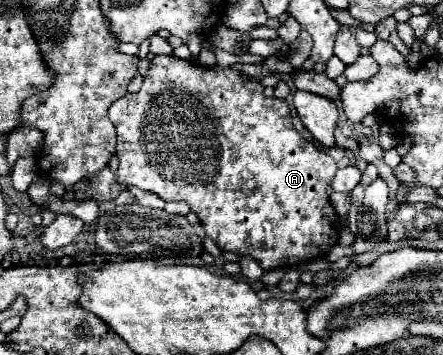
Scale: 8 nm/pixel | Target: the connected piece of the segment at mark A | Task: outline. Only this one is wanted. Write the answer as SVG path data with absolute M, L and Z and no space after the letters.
M155 56L151 60L149 72L143 78L143 86L137 94L125 94L123 98L119 98L111 108L109 108L109 120L113 122L115 130L117 130L117 156L119 156L119 172L117 172L117 180L125 186L137 186L141 190L149 190L153 194L157 194L159 198L167 200L167 202L187 202L189 208L197 214L197 218L201 220L207 236L221 248L221 250L229 250L235 252L239 256L253 256L263 270L275 270L275 268L289 268L289 266L297 266L301 262L311 262L317 258L327 256L327 252L337 244L339 238L339 230L341 230L341 222L339 216L335 214L335 208L329 202L327 196L327 186L333 180L337 166L335 160L319 150L315 144L303 140L297 130L291 124L291 116L289 116L289 106L285 100L281 98L267 98L263 94L263 86L259 84L259 80L251 78L247 82L243 82L241 78L243 74L239 70L233 68L203 68L197 62L191 60L179 60L175 56Z

